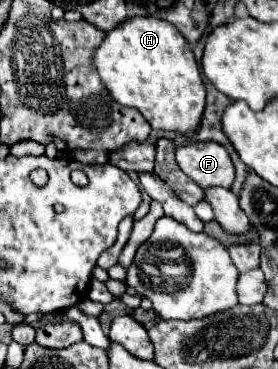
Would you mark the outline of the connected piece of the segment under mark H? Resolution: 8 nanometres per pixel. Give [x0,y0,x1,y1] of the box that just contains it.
[95,17,205,137]

